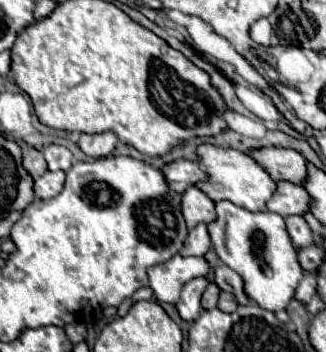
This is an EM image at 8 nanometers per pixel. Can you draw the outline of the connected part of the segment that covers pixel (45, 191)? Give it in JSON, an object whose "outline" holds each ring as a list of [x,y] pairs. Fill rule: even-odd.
{"outline":[[[47,170],[47,172],[35,182],[35,186],[33,186],[35,196],[37,196],[39,200],[51,200],[51,198],[55,198],[55,194],[61,192],[63,182],[65,182],[65,172],[63,172],[63,170],[57,170],[57,172]]]}

